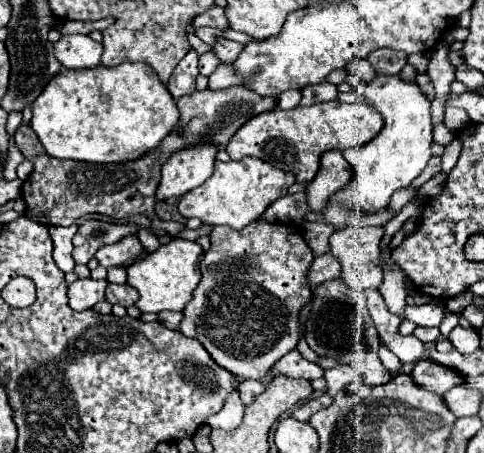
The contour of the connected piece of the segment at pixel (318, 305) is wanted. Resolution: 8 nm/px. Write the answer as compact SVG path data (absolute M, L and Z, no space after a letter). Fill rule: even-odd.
M340 278L320 284L314 294L316 296L314 296L312 312L310 312L310 318L306 322L306 342L308 342L308 346L318 356L338 358L338 362L346 362L346 364L354 366L366 386L386 384L392 376L382 366L382 362L378 358L380 338L376 334L376 328L370 320L368 310L354 304L350 290L346 288L346 284Z

